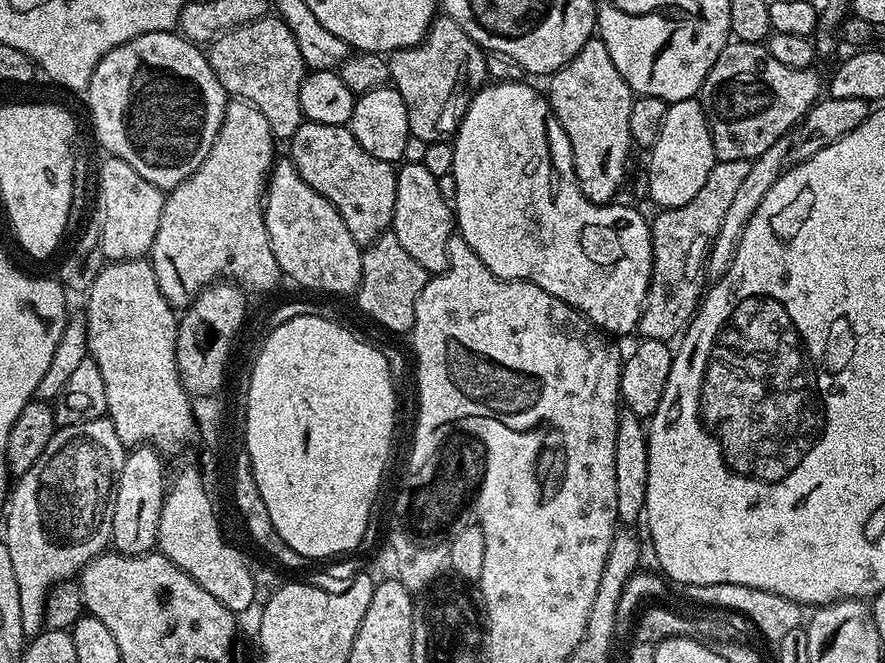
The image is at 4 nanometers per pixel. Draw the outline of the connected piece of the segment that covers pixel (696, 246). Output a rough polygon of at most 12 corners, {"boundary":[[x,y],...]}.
{"boundary":[[750,160],[719,161],[686,206],[651,217],[643,339],[675,341]]}

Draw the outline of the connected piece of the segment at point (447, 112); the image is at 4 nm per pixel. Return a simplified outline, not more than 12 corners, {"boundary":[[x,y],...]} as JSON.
{"boundary":[[440,14],[387,57],[413,141],[455,137],[485,49]]}

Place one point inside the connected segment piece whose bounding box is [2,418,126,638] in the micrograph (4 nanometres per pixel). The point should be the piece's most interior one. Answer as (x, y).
(60, 515)

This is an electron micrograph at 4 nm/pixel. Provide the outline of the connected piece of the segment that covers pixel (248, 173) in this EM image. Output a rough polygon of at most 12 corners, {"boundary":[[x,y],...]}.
{"boundary":[[229,99],[206,162],[165,195],[150,263],[173,309],[282,280],[262,110]]}

